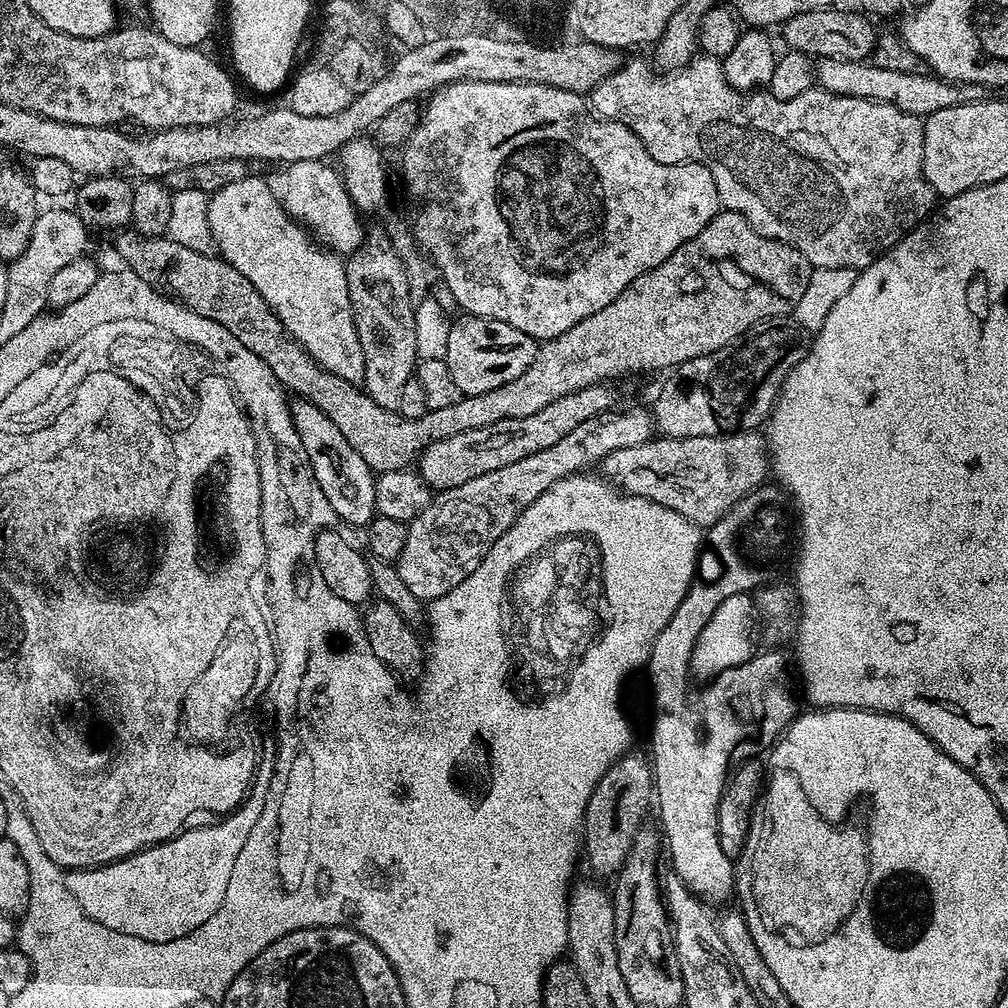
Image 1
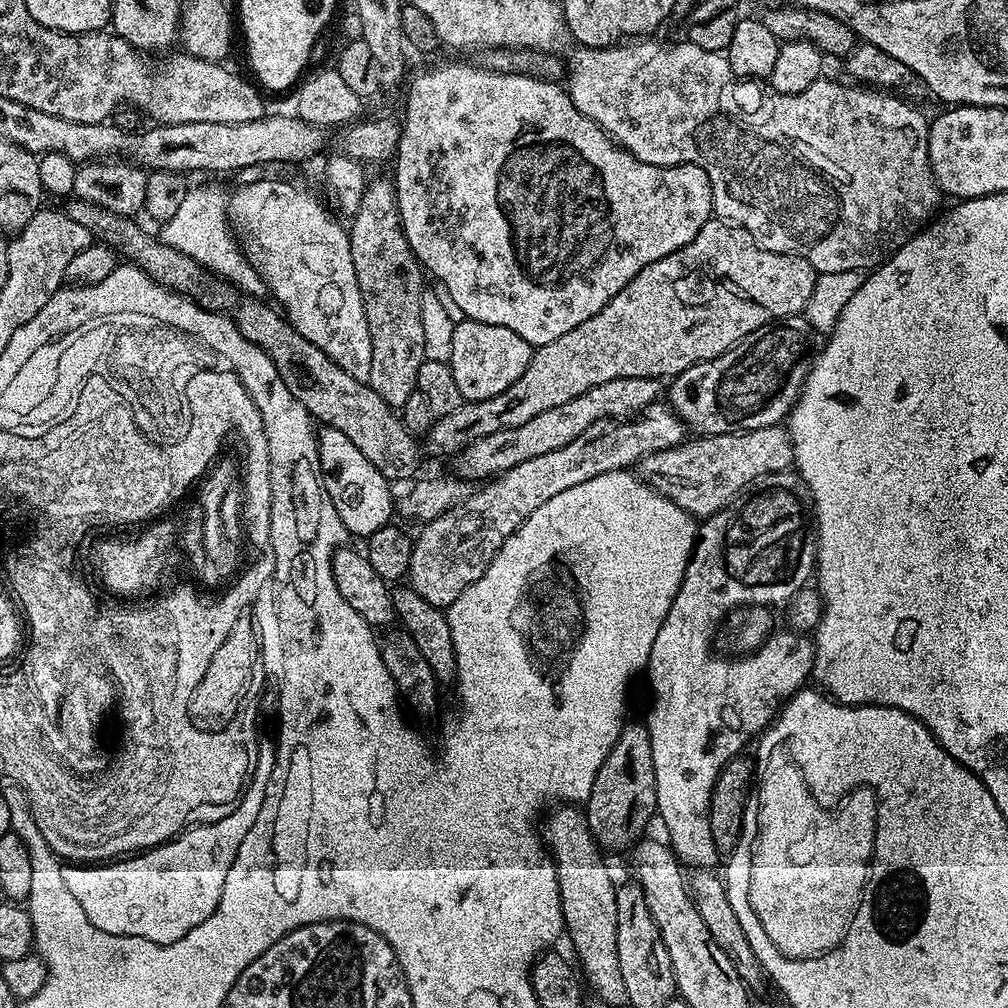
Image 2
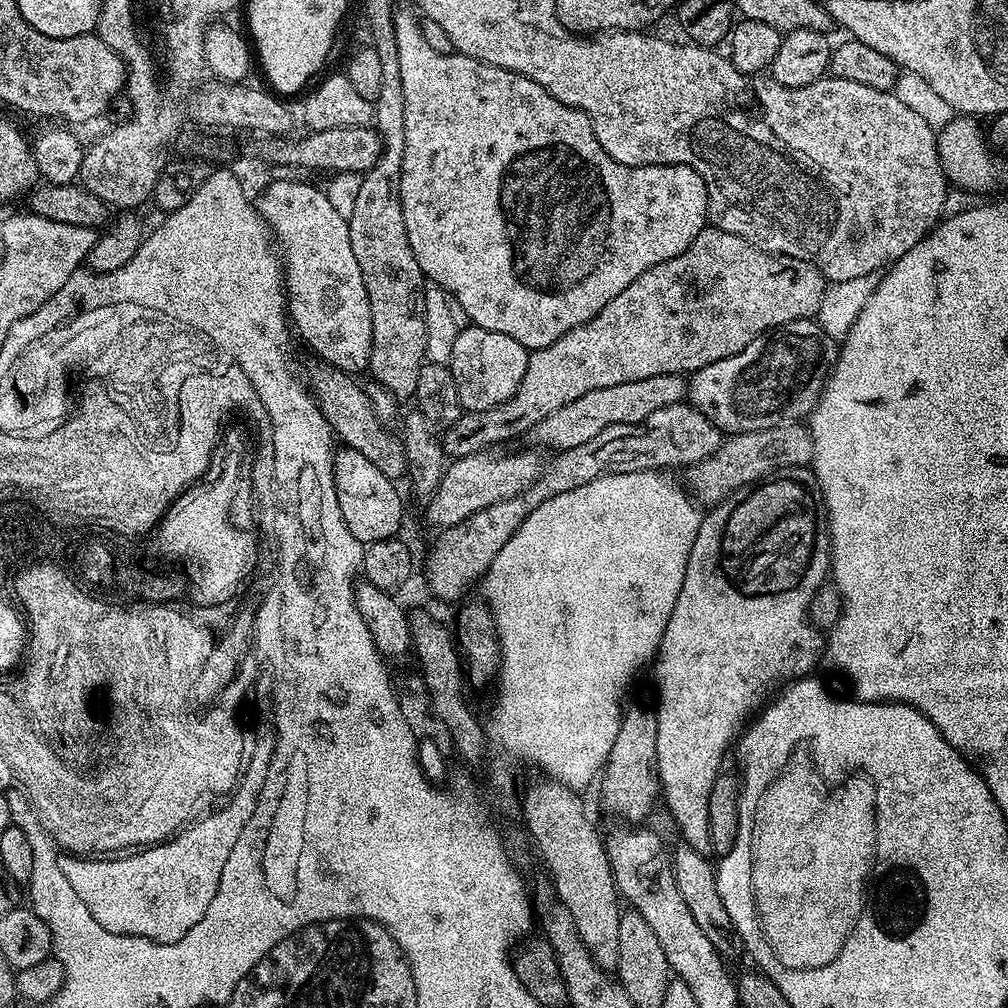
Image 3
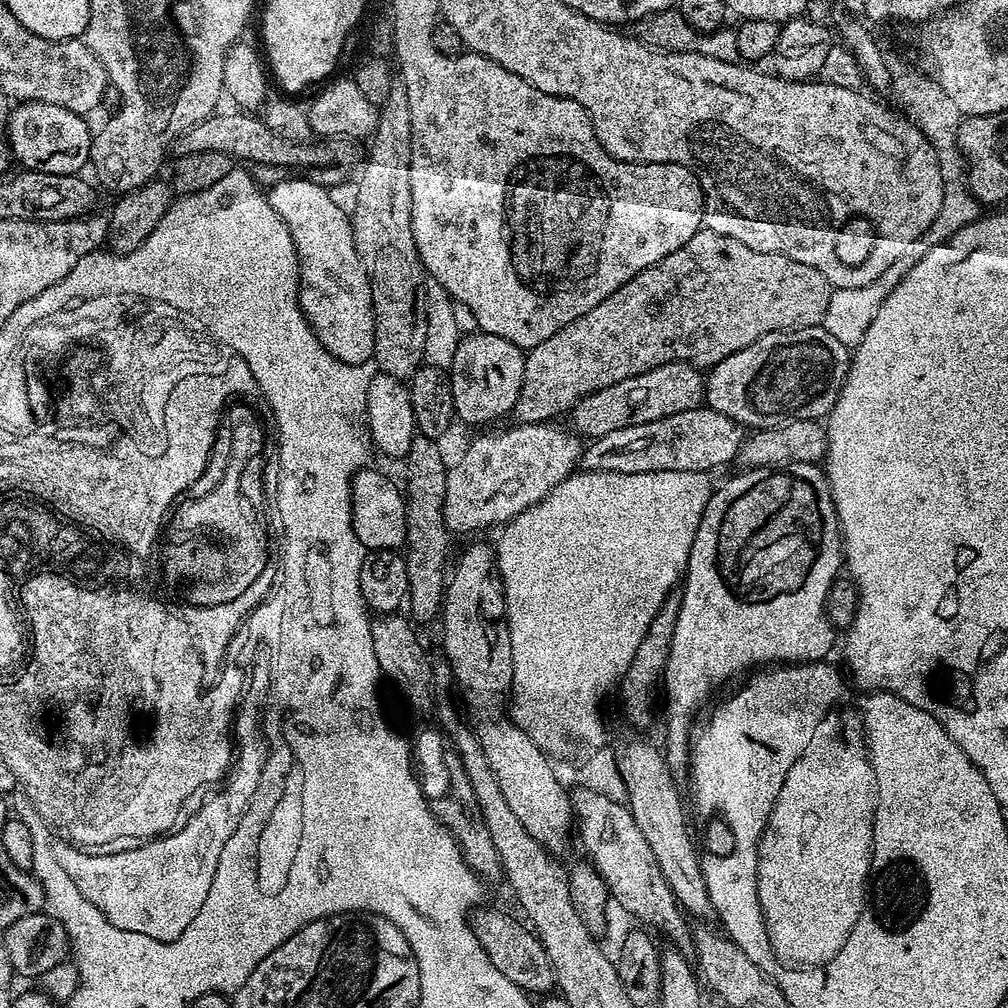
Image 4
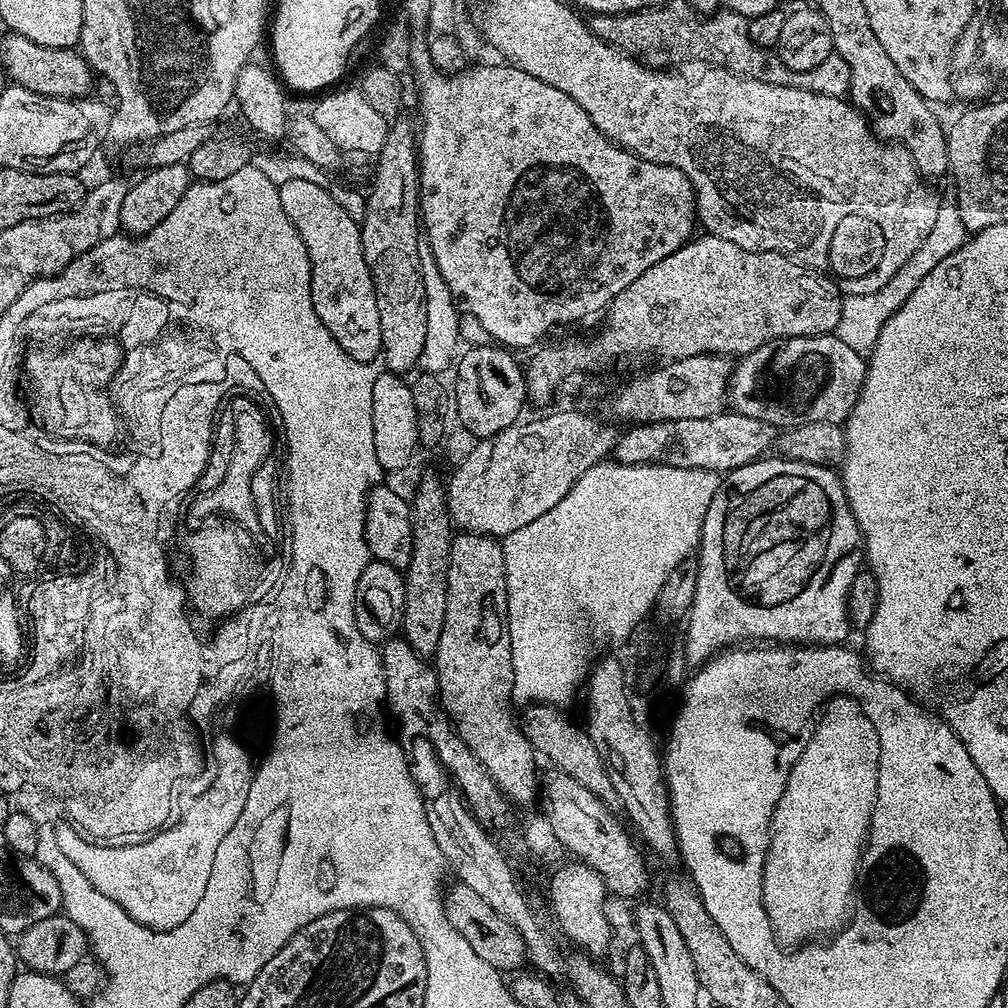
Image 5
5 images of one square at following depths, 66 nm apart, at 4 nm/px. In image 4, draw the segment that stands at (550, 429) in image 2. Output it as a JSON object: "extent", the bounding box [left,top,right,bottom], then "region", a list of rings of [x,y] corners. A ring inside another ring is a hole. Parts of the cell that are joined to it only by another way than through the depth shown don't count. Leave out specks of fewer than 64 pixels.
{"extent":[570,362,705,438],"region":[[[670,362],[654,370],[646,370],[646,374],[614,382],[614,386],[606,386],[579,400],[570,413],[571,431],[584,438],[595,438],[626,426],[642,426],[646,422],[658,422],[658,418],[670,418],[670,414],[694,410],[705,403],[705,383],[705,373],[693,364]]]}

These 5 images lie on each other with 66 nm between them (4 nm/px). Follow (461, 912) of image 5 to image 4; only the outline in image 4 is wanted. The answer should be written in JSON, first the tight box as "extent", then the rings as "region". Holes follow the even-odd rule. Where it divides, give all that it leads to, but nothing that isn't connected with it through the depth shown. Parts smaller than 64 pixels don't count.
{"extent":[470,906,556,994],"region":[[[480,906],[471,913],[470,923],[472,933],[478,938],[480,945],[486,950],[492,965],[514,986],[518,986],[523,992],[529,994],[548,994],[556,988],[556,975],[550,966],[550,958],[542,946],[542,942],[536,937],[535,931],[527,923],[515,920],[512,916],[507,916],[504,912],[499,912],[496,908],[484,908]]]}

